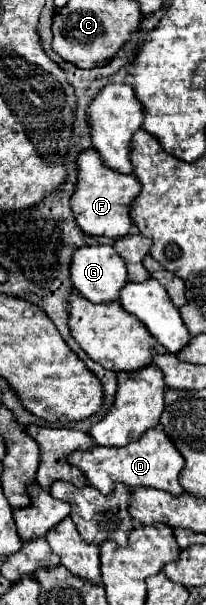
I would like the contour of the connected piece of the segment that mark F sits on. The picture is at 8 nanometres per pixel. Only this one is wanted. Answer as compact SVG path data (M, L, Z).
M84 149L78 159L78 183L72 193L72 213L78 227L92 237L124 237L130 233L132 219L128 217L130 203L140 193L140 183L134 175L120 175L108 169L94 149Z

